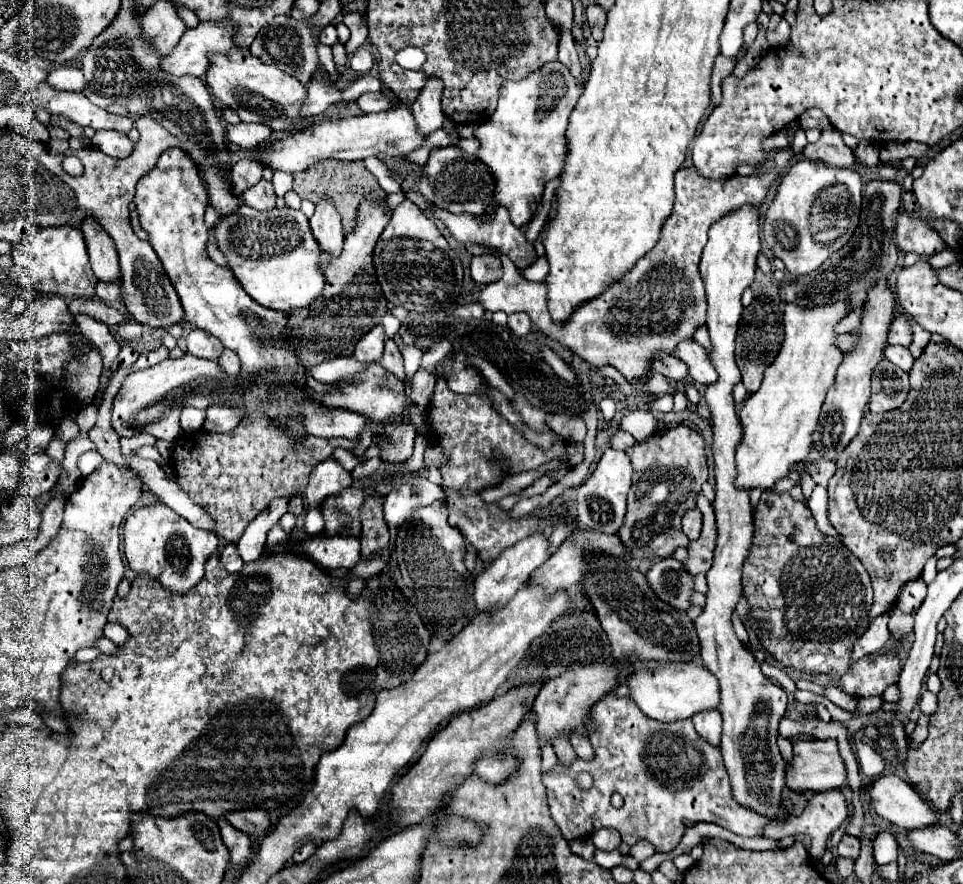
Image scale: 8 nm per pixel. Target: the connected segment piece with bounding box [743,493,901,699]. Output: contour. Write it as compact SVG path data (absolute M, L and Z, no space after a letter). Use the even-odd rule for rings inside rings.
M763 493L755 511L755 533L749 557L743 563L743 591L751 603L749 617L765 621L765 635L761 645L785 667L795 667L807 673L827 673L837 681L847 681L847 693L851 697L883 695L885 687L899 679L899 657L895 651L879 653L875 657L863 657L857 669L849 669L849 657L853 643L867 631L867 613L873 603L873 587L869 573L861 561L839 541L823 535L815 527L815 519L807 505L795 501L789 493ZM761 585L779 585L779 595L769 595Z

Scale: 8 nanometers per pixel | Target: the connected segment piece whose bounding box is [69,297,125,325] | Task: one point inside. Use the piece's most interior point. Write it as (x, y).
(96, 309)

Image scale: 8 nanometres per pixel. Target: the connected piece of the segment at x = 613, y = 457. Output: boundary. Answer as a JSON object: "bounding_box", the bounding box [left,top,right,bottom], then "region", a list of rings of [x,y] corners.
{"bounding_box":[577,449,633,535],"region":[[[607,449],[601,461],[597,463],[593,475],[577,491],[577,527],[581,527],[583,531],[599,531],[607,535],[617,533],[625,517],[625,507],[627,507],[625,499],[631,487],[631,473],[633,467],[627,453]]]}

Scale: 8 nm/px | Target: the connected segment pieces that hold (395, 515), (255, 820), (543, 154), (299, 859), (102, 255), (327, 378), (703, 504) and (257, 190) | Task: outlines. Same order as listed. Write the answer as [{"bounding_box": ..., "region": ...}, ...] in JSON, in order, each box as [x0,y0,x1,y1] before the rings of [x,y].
[{"bounding_box":[385,475,445,527],"region":[[[413,475],[409,481],[395,485],[385,495],[385,519],[393,527],[401,527],[403,521],[411,517],[411,513],[421,507],[429,505],[435,500],[445,500],[443,487],[431,483],[423,475]]]},{"bounding_box":[225,809,271,835],"region":[[[249,809],[249,811],[231,811],[225,815],[225,819],[239,831],[245,831],[247,835],[265,835],[271,827],[269,815],[265,811]]]},{"bounding_box":[473,61,583,227],"region":[[[559,61],[543,65],[523,81],[503,83],[497,111],[485,123],[473,127],[473,137],[481,143],[477,159],[491,169],[495,179],[491,205],[485,209],[479,221],[491,221],[497,207],[507,207],[511,221],[517,227],[523,227],[533,219],[545,183],[559,177],[563,171],[567,153],[565,129],[581,93],[583,87],[577,85],[569,69]]]},{"bounding_box":[293,843,317,863],"region":[[[305,843],[305,845],[293,855],[293,861],[295,861],[295,863],[305,863],[305,861],[315,853],[315,849],[317,849],[315,843]]]},{"bounding_box":[81,217,119,281],"region":[[[85,217],[81,231],[85,235],[89,261],[93,267],[93,273],[99,281],[115,281],[119,279],[119,255],[115,249],[113,239],[103,231],[103,227],[93,221],[93,217]]]},{"bounding_box":[311,357,365,383],"region":[[[337,357],[333,361],[327,361],[327,363],[321,363],[317,367],[311,369],[311,377],[317,379],[319,383],[335,383],[339,379],[345,379],[357,371],[361,371],[365,367],[365,363],[359,363],[351,357]]]},{"bounding_box":[681,493,717,575],"region":[[[699,493],[697,495],[697,509],[703,513],[703,531],[701,537],[691,541],[687,547],[687,559],[681,561],[683,567],[689,571],[689,575],[699,575],[707,573],[713,561],[713,551],[715,551],[715,541],[717,541],[717,527],[715,527],[715,513],[711,507],[711,501]]]},{"bounding_box":[243,183,275,211],"region":[[[257,183],[255,187],[247,189],[243,193],[243,201],[245,205],[259,209],[259,211],[271,211],[275,207],[275,193],[273,193],[273,185],[271,183]]]}]

